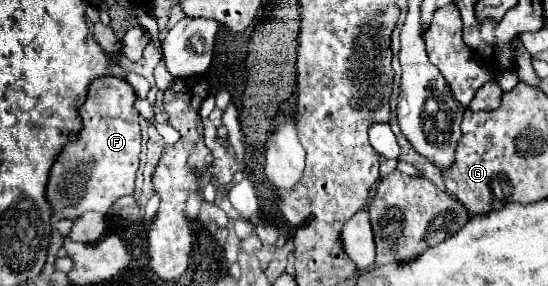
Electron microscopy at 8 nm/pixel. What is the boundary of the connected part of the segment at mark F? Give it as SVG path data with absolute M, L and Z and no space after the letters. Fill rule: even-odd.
M102 76L90 84L88 98L80 108L82 132L72 142L66 144L66 148L60 152L60 156L56 158L56 162L50 170L46 196L54 208L56 218L76 220L88 210L106 214L108 208L118 198L134 194L136 170L138 170L138 162L140 162L140 114L134 106L136 98L138 96L136 96L134 88L126 80L116 78L116 76Z

